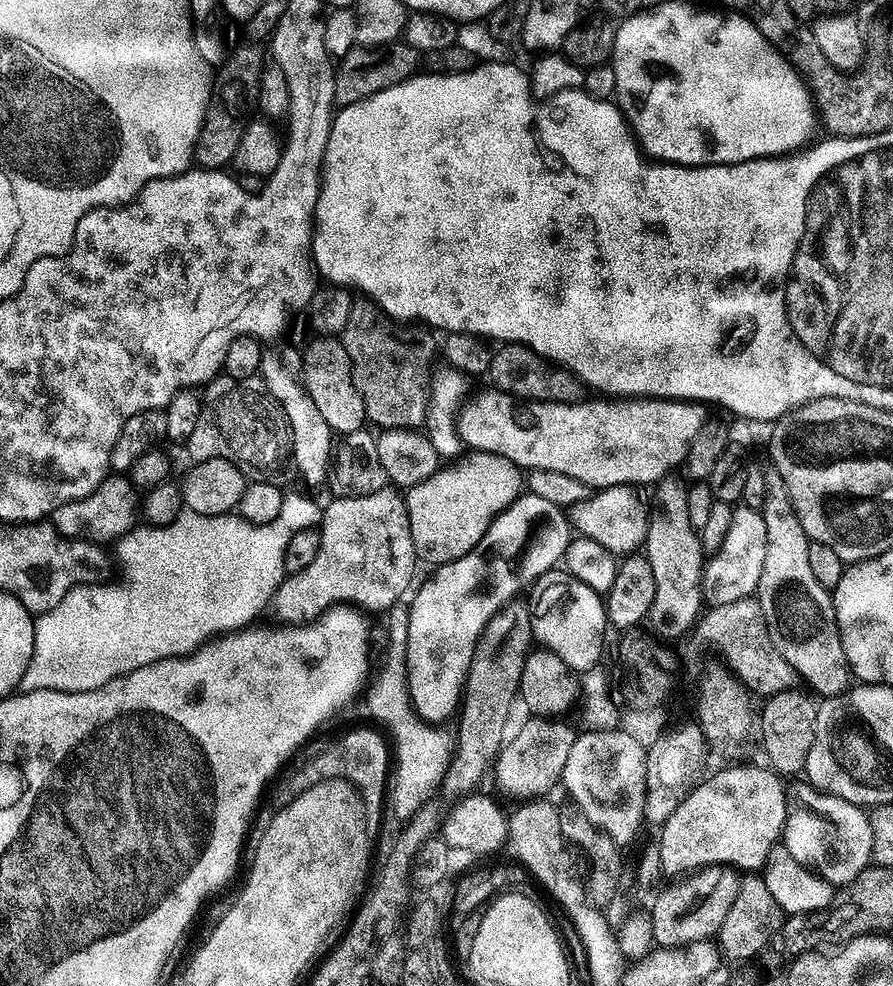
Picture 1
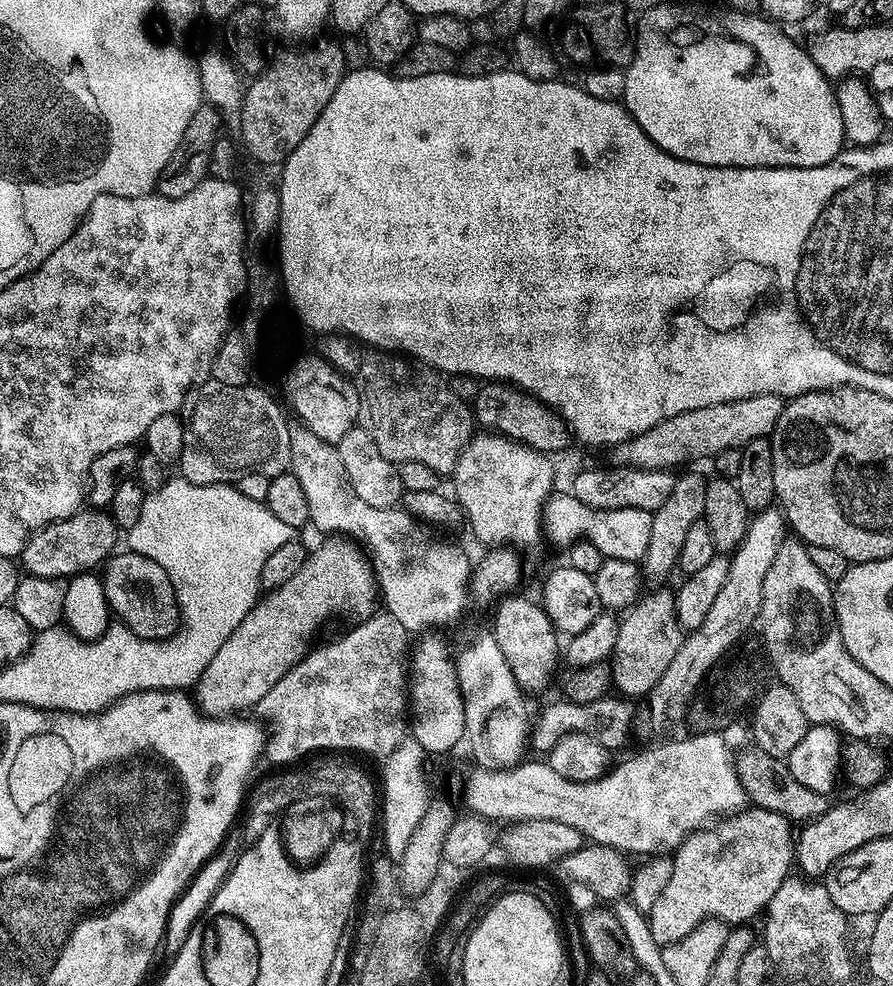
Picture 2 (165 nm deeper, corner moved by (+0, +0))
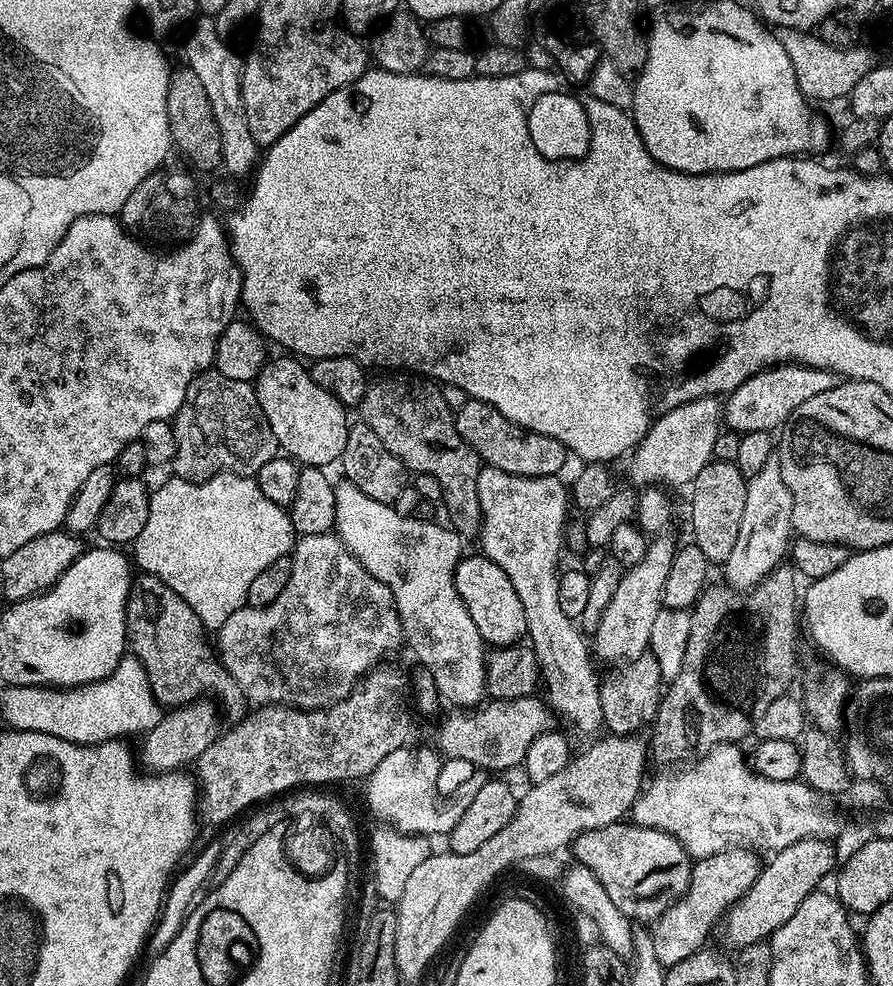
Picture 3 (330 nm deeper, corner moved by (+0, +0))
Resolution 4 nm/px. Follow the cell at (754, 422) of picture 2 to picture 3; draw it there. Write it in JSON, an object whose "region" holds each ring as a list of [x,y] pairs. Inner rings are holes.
{"region":[[[789,362],[762,368],[758,374],[746,378],[733,392],[727,393],[722,404],[723,423],[738,433],[766,431],[771,433],[786,423],[790,414],[809,398],[815,398],[842,383],[841,377],[827,368],[811,368],[808,364]]]}

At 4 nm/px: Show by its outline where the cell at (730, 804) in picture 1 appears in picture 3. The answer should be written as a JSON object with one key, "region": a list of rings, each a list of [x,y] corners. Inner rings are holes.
{"region":[[[727,848],[725,852],[702,858],[692,865],[692,877],[688,888],[651,925],[655,957],[667,970],[673,968],[682,958],[699,952],[709,943],[708,935],[724,919],[728,909],[733,908],[754,886],[762,860],[751,848]],[[760,859],[760,860],[759,860]]]}

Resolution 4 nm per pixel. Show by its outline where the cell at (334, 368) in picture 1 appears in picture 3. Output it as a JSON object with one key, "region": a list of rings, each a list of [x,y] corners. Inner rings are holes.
{"region":[[[291,354],[280,355],[284,356],[278,357],[277,360],[276,357],[269,359],[264,369],[255,378],[254,387],[258,406],[262,406],[262,414],[266,422],[270,422],[270,430],[274,430],[277,445],[291,459],[301,466],[327,469],[328,464],[335,465],[346,450],[346,434],[350,427],[349,409],[340,404],[338,398],[334,398],[334,394],[326,394],[326,390],[318,386],[318,382],[314,382],[311,371],[297,357]]]}

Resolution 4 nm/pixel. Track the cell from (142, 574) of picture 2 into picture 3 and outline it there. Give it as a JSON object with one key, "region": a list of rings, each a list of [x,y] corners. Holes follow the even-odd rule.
{"region":[[[140,574],[132,581],[128,595],[127,643],[131,655],[136,656],[146,670],[146,678],[156,695],[156,701],[169,709],[181,708],[184,704],[199,701],[209,692],[218,701],[219,707],[232,722],[243,720],[246,701],[238,682],[220,663],[219,655],[210,643],[204,624],[186,606],[186,602],[166,582],[157,576]]]}

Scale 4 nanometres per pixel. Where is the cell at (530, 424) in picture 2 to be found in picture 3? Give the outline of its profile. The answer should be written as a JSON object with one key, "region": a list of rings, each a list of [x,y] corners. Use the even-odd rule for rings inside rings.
{"region":[[[468,399],[466,406],[462,406],[462,410],[454,415],[458,434],[462,434],[464,441],[489,468],[506,470],[506,474],[519,476],[560,476],[564,463],[570,460],[570,453],[562,442],[510,422],[510,418],[498,414],[494,406],[481,400]]]}

